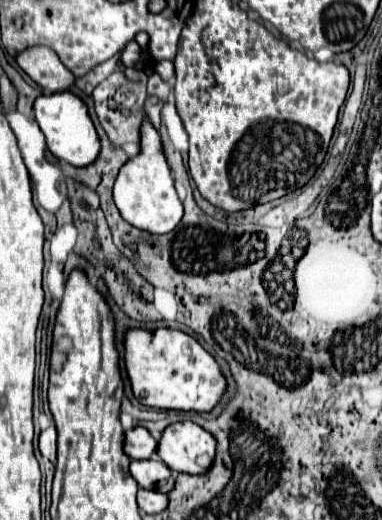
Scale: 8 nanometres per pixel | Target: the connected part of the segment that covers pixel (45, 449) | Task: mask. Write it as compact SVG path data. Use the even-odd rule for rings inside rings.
M55 425L47 427L39 435L39 451L43 457L47 457L51 463L55 463L55 451L57 451L57 431Z

